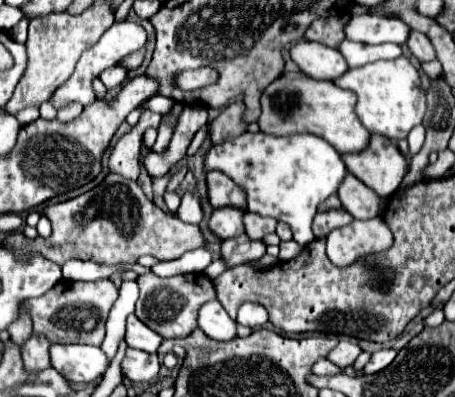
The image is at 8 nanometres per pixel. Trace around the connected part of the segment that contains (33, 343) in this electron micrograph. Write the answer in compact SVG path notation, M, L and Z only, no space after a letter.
M31 335L31 339L23 345L23 365L27 373L39 373L47 367L51 367L51 357L49 357L49 341L43 339L43 335Z

